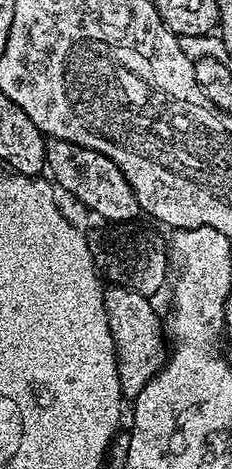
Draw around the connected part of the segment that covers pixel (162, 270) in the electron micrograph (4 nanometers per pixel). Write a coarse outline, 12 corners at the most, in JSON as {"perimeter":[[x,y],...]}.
{"perimeter":[[136,221],[90,233],[111,284],[152,299],[170,277],[170,253]]}

